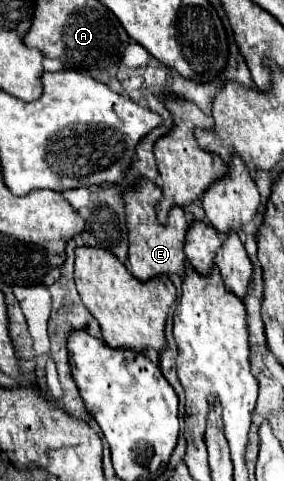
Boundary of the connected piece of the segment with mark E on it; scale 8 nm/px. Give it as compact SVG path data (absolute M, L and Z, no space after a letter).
M148 179L138 181L134 191L124 193L126 201L126 221L128 221L128 261L126 267L130 273L140 281L150 281L158 275L186 275L186 255L184 255L184 241L188 231L188 221L182 209L172 207L168 215L168 225L162 227L156 217L156 205L162 199L162 191Z

